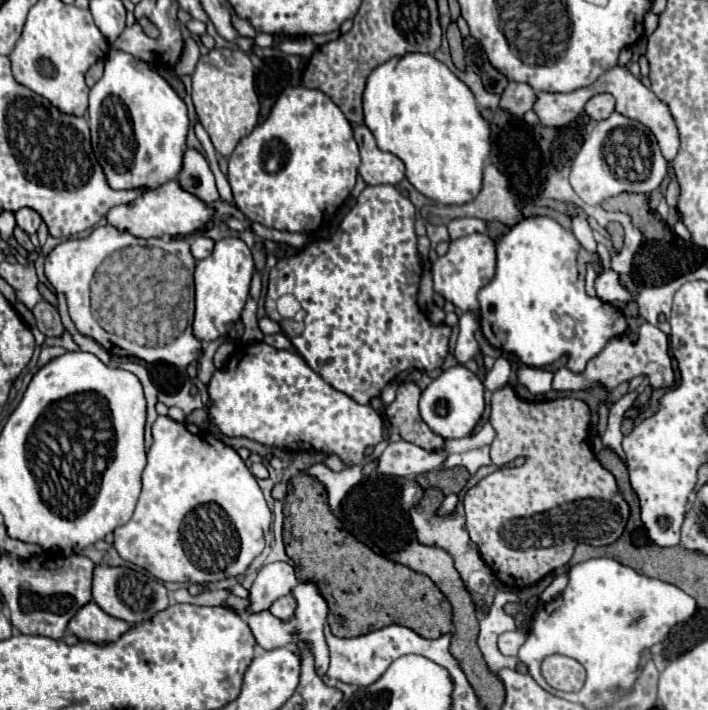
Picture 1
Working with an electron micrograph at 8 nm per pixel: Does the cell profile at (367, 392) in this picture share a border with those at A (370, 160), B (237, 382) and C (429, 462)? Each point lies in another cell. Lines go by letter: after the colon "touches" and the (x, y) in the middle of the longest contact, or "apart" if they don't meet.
A: touches (383, 183)
B: touches (328, 381)
C: apart

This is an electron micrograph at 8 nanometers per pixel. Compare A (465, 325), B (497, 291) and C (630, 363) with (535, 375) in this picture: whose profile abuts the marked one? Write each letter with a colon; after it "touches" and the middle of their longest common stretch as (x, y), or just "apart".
A: apart
B: touches (530, 366)
C: touches (551, 381)

